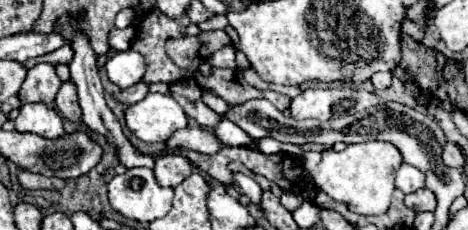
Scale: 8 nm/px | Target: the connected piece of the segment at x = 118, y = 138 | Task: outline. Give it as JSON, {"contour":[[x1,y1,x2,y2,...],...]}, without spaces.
{"contour":[[70,19,72,21,72,27,74,27,74,39,72,39,72,49,74,49,74,59,70,63,70,83,76,85,76,91,78,91,78,99,80,99,80,107,82,107,82,123,92,129,94,133,106,137,106,141,114,147,116,151,116,157,120,161,120,165,124,165,126,169,132,169,132,167,154,167,154,157,148,155,148,153,138,153,136,147,128,141,128,137,122,133,122,125,120,121,116,119,116,115,110,111,110,107,106,105,106,99,104,99,104,89,102,89,102,83,100,83,100,77,98,77,98,67,96,67,96,53,92,51,90,43,88,43,88,37,78,29,76,25,76,19]]}

